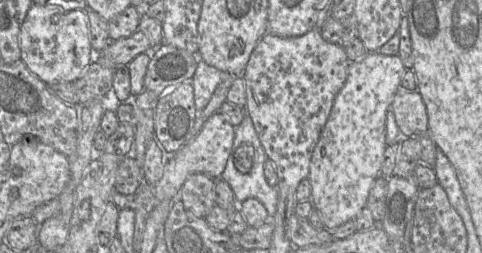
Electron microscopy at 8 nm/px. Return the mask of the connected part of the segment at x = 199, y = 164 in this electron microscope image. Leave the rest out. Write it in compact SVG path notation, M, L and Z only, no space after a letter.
M214 113L204 122L201 130L179 151L167 157L161 179L153 187L156 201L177 200L186 178L193 173L219 179L224 171L235 137L235 128L223 114Z

